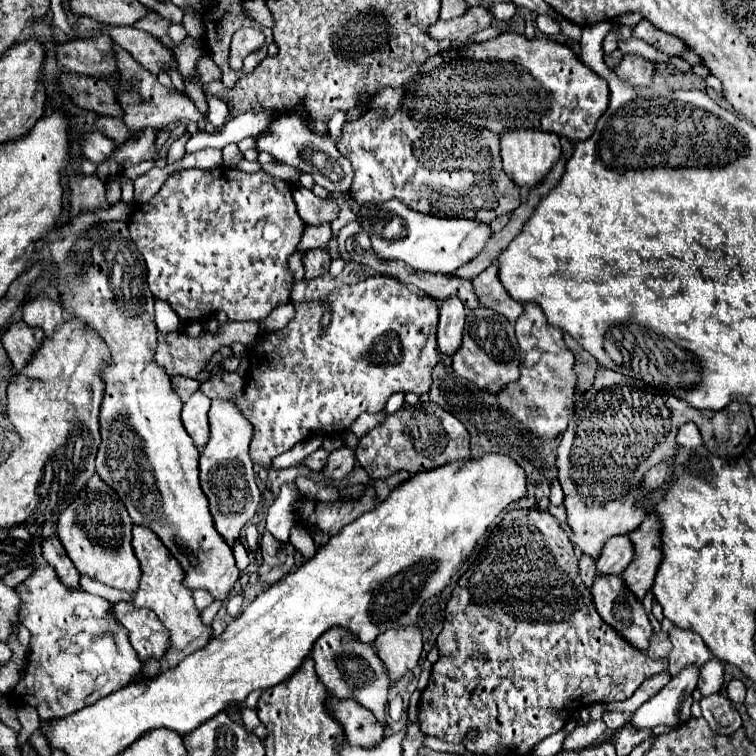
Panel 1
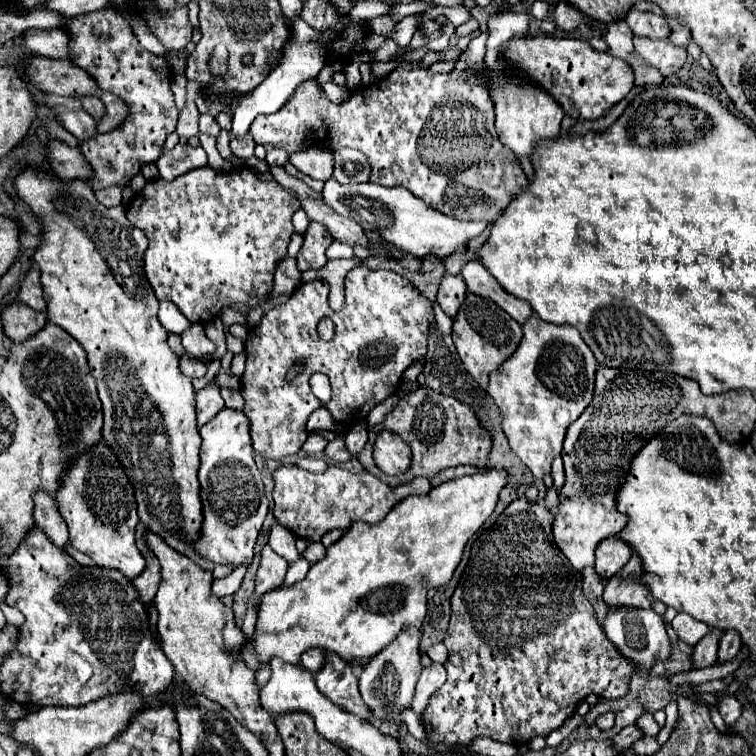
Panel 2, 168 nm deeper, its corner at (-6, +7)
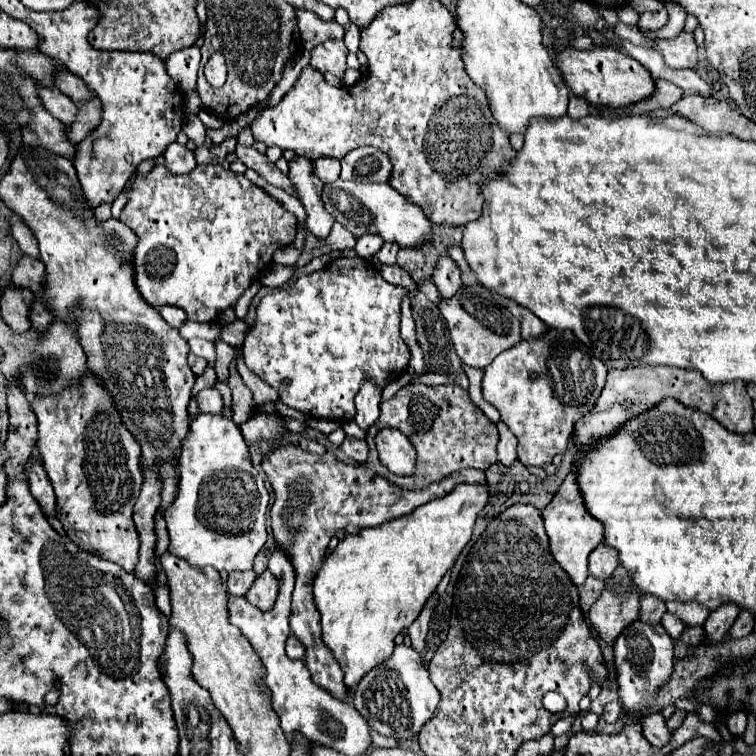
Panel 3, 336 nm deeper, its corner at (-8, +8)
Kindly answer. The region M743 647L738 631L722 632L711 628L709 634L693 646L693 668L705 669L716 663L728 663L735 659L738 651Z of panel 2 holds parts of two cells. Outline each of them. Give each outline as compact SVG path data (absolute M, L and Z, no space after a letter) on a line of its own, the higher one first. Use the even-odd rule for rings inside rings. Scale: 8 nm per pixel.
M711 628L709 634L702 637L702 640L693 646L693 668L705 669L715 665L717 662L717 651L719 648L719 639L723 635L721 630Z
M728 630L723 632L723 635L719 639L717 662L724 664L732 661L732 659L735 659L741 647L743 647L743 644L738 631Z

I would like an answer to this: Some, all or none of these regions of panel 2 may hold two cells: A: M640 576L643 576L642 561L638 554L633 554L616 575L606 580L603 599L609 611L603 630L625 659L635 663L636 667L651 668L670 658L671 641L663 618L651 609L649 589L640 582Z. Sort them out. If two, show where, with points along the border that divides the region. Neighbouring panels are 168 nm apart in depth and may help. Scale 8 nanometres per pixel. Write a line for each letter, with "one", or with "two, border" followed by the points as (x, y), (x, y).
A: two, border (650, 608), (621, 607), (609, 610)

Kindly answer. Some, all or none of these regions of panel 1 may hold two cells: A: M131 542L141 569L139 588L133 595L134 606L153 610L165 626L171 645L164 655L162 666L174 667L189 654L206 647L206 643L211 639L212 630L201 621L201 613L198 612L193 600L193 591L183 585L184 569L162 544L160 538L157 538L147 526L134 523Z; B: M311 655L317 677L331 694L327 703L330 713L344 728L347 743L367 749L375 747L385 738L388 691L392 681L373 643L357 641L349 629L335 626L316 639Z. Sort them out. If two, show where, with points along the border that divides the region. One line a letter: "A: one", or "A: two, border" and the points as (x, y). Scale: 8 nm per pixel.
A: one
B: two, border (331, 696), (357, 701), (384, 723)

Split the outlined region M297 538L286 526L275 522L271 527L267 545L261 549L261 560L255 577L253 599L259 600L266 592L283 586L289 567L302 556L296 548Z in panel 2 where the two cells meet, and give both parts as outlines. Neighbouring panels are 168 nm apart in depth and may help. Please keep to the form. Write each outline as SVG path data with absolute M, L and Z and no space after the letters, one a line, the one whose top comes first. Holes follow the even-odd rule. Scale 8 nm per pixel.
M275 522L271 527L267 545L270 546L278 555L289 564L292 564L302 556L296 548L297 538L294 533L291 533L286 526L279 525Z
M269 545L261 549L261 560L255 577L253 599L259 600L266 592L283 586L289 563L278 555Z

